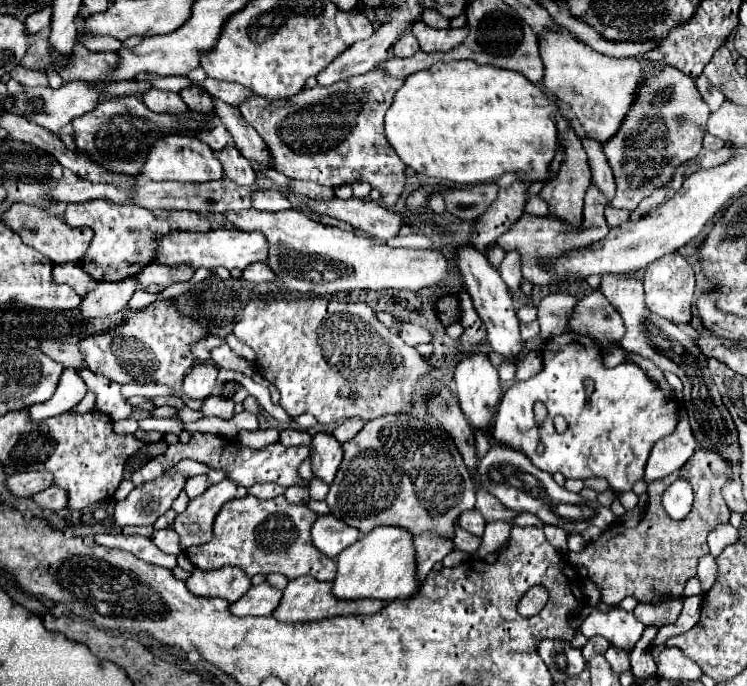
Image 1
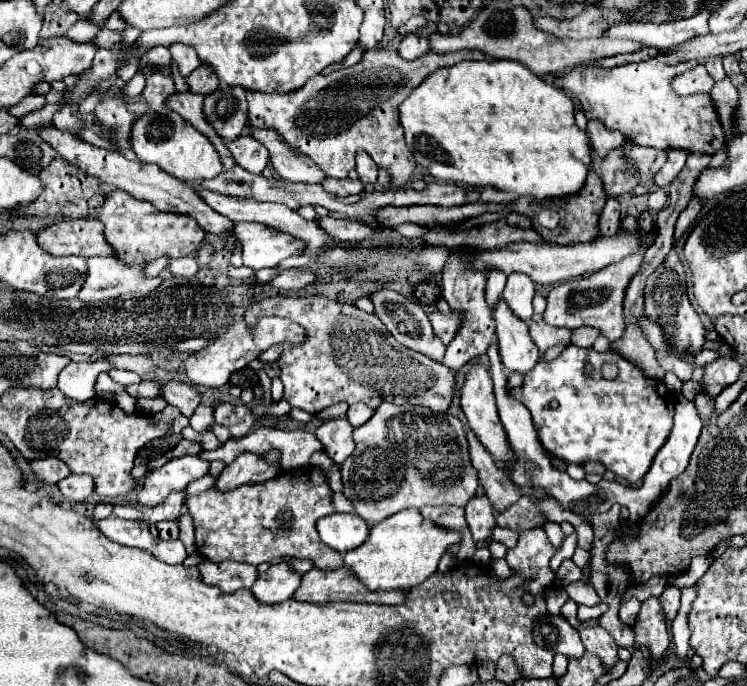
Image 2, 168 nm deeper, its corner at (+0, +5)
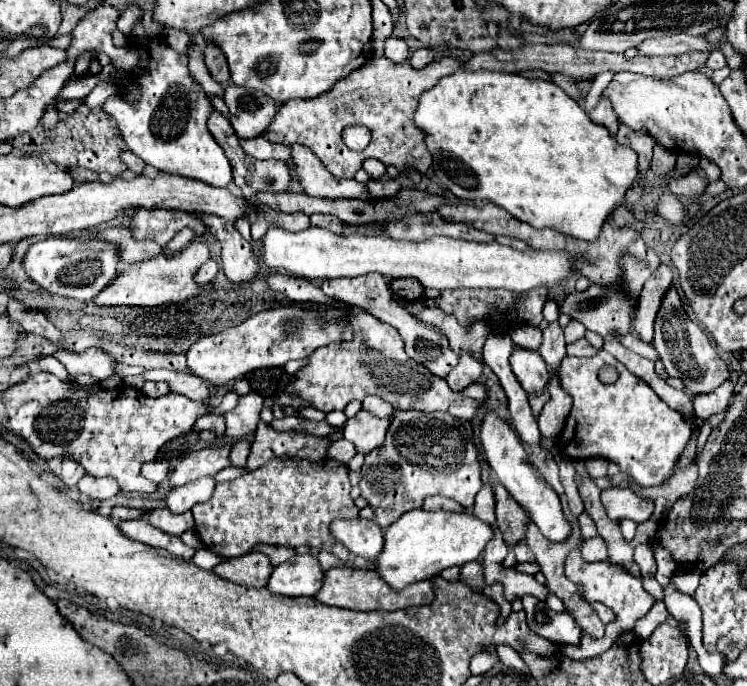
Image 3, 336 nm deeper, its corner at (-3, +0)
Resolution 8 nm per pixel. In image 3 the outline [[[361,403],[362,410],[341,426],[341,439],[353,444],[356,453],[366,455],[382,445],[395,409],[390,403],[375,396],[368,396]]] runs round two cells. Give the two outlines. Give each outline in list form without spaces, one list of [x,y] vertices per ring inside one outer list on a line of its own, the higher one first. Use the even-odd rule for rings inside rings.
[[[375,396],[364,398],[361,403],[362,410],[370,413],[374,418],[382,419],[385,417],[391,417],[395,412],[394,407],[392,407],[390,403],[387,403],[386,401],[383,401],[383,399],[379,399]]]
[[[360,410],[355,417],[347,419],[341,426],[341,439],[353,444],[356,453],[366,455],[382,445],[390,421],[391,417],[374,418],[370,413]]]

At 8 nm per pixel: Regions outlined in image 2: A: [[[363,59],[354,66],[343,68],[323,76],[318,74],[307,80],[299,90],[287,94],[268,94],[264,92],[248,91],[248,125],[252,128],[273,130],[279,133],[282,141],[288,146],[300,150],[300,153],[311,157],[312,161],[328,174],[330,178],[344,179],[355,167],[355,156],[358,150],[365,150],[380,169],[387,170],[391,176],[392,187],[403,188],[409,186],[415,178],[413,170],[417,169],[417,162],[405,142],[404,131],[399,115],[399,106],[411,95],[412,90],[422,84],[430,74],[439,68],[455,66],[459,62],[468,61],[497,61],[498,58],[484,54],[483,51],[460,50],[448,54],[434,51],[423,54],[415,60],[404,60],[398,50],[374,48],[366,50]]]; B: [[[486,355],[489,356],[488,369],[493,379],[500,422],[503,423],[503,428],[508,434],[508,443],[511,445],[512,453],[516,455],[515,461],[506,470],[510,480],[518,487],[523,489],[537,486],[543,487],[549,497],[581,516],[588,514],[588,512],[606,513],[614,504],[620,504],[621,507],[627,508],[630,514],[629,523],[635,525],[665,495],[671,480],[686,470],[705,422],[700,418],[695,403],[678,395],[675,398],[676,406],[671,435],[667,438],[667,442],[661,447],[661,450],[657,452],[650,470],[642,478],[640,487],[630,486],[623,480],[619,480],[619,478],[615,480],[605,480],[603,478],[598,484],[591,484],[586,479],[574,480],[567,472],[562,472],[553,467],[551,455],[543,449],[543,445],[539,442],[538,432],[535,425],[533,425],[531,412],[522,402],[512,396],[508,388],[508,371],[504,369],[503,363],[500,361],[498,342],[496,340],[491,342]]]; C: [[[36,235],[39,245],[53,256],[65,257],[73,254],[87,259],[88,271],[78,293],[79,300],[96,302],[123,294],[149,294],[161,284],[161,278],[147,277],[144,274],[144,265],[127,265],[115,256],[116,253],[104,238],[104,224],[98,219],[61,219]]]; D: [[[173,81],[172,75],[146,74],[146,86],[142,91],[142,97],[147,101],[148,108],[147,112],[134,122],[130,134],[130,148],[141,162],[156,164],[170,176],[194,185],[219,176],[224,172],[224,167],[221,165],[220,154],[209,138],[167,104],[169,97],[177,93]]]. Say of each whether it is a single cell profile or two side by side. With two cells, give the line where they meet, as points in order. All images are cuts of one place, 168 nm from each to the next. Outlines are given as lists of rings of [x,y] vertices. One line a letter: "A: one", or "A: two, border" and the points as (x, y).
A: one
B: one
C: two, border (114, 256), (90, 256), (87, 259)
D: one

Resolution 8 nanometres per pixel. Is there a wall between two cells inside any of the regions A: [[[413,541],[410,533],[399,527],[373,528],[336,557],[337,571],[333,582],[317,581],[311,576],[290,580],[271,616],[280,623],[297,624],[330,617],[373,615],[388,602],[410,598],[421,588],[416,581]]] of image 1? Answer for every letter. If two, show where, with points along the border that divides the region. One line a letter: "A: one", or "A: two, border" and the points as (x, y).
A: two, border (332, 582), (330, 591), (338, 598), (345, 600), (375, 598), (386, 602)

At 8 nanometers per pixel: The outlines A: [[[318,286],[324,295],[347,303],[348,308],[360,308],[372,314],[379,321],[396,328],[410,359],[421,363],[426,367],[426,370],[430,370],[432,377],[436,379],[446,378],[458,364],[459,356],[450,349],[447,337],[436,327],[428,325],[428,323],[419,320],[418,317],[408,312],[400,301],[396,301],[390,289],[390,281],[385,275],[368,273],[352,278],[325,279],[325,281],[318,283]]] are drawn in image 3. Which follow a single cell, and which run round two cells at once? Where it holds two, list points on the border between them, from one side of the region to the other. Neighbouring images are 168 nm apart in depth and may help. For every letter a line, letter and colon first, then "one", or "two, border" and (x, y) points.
A: one

